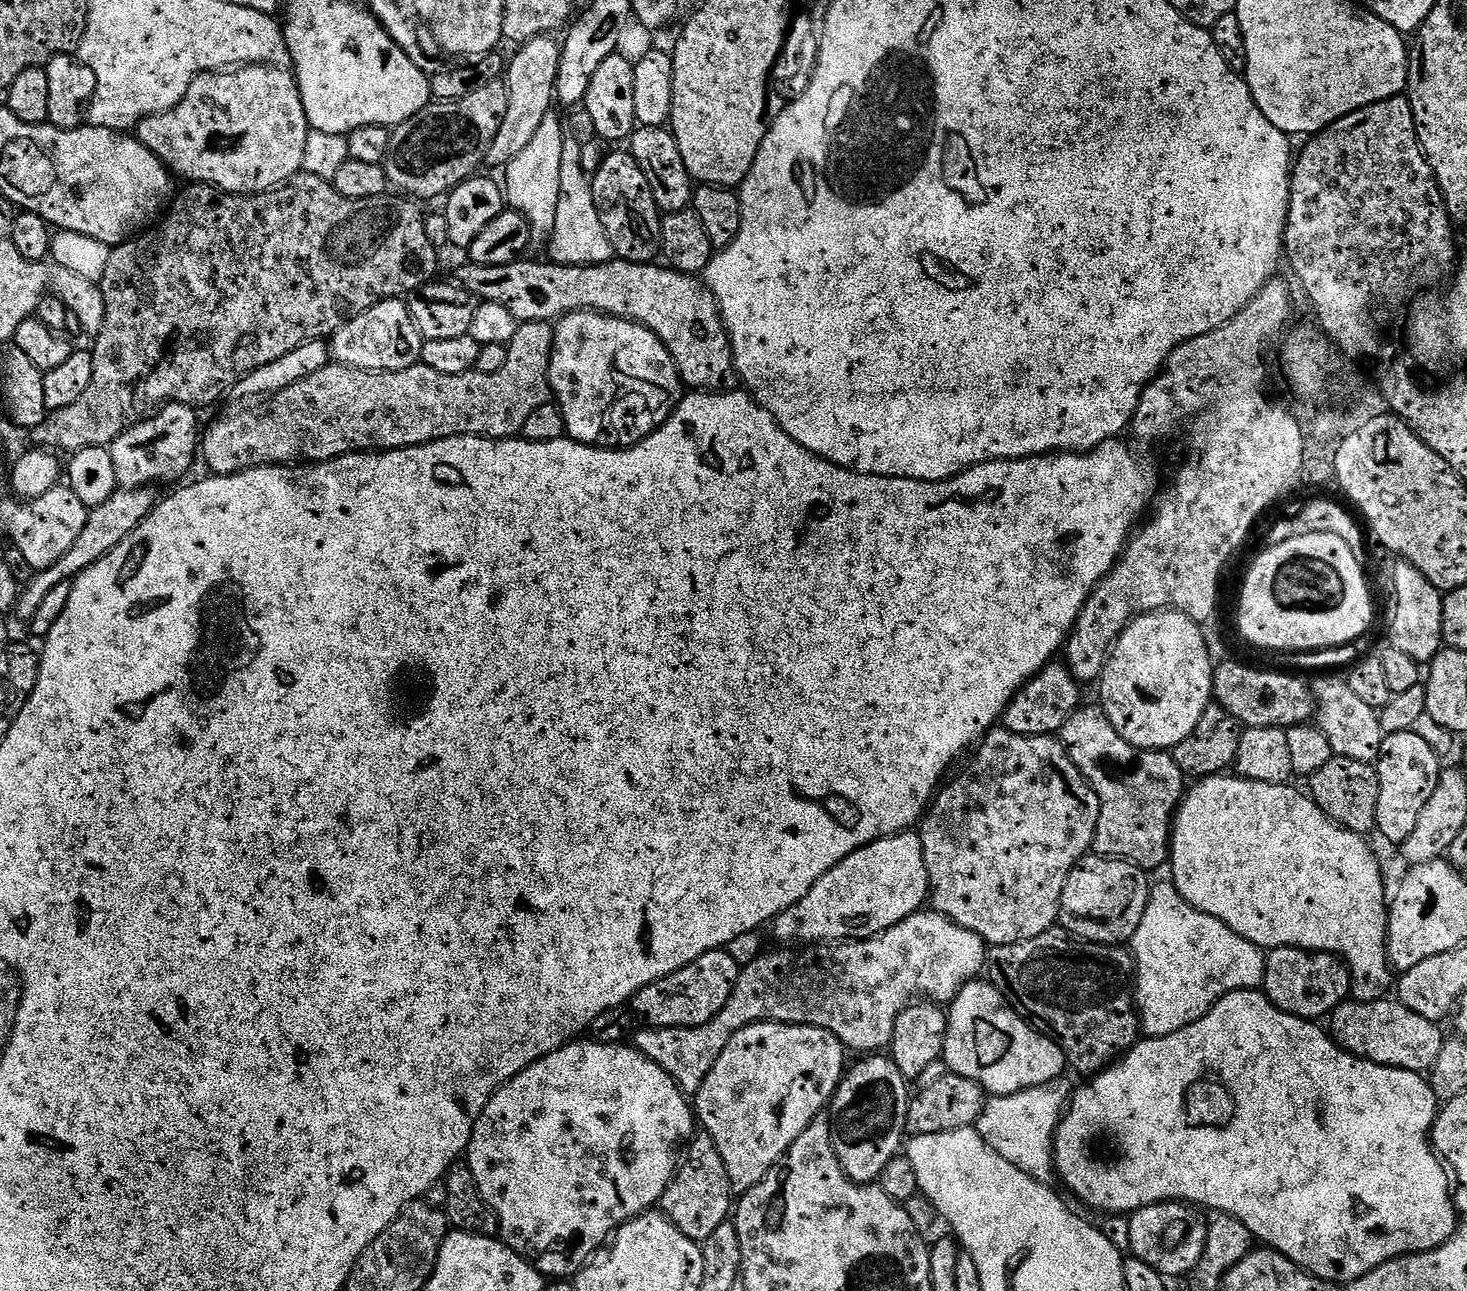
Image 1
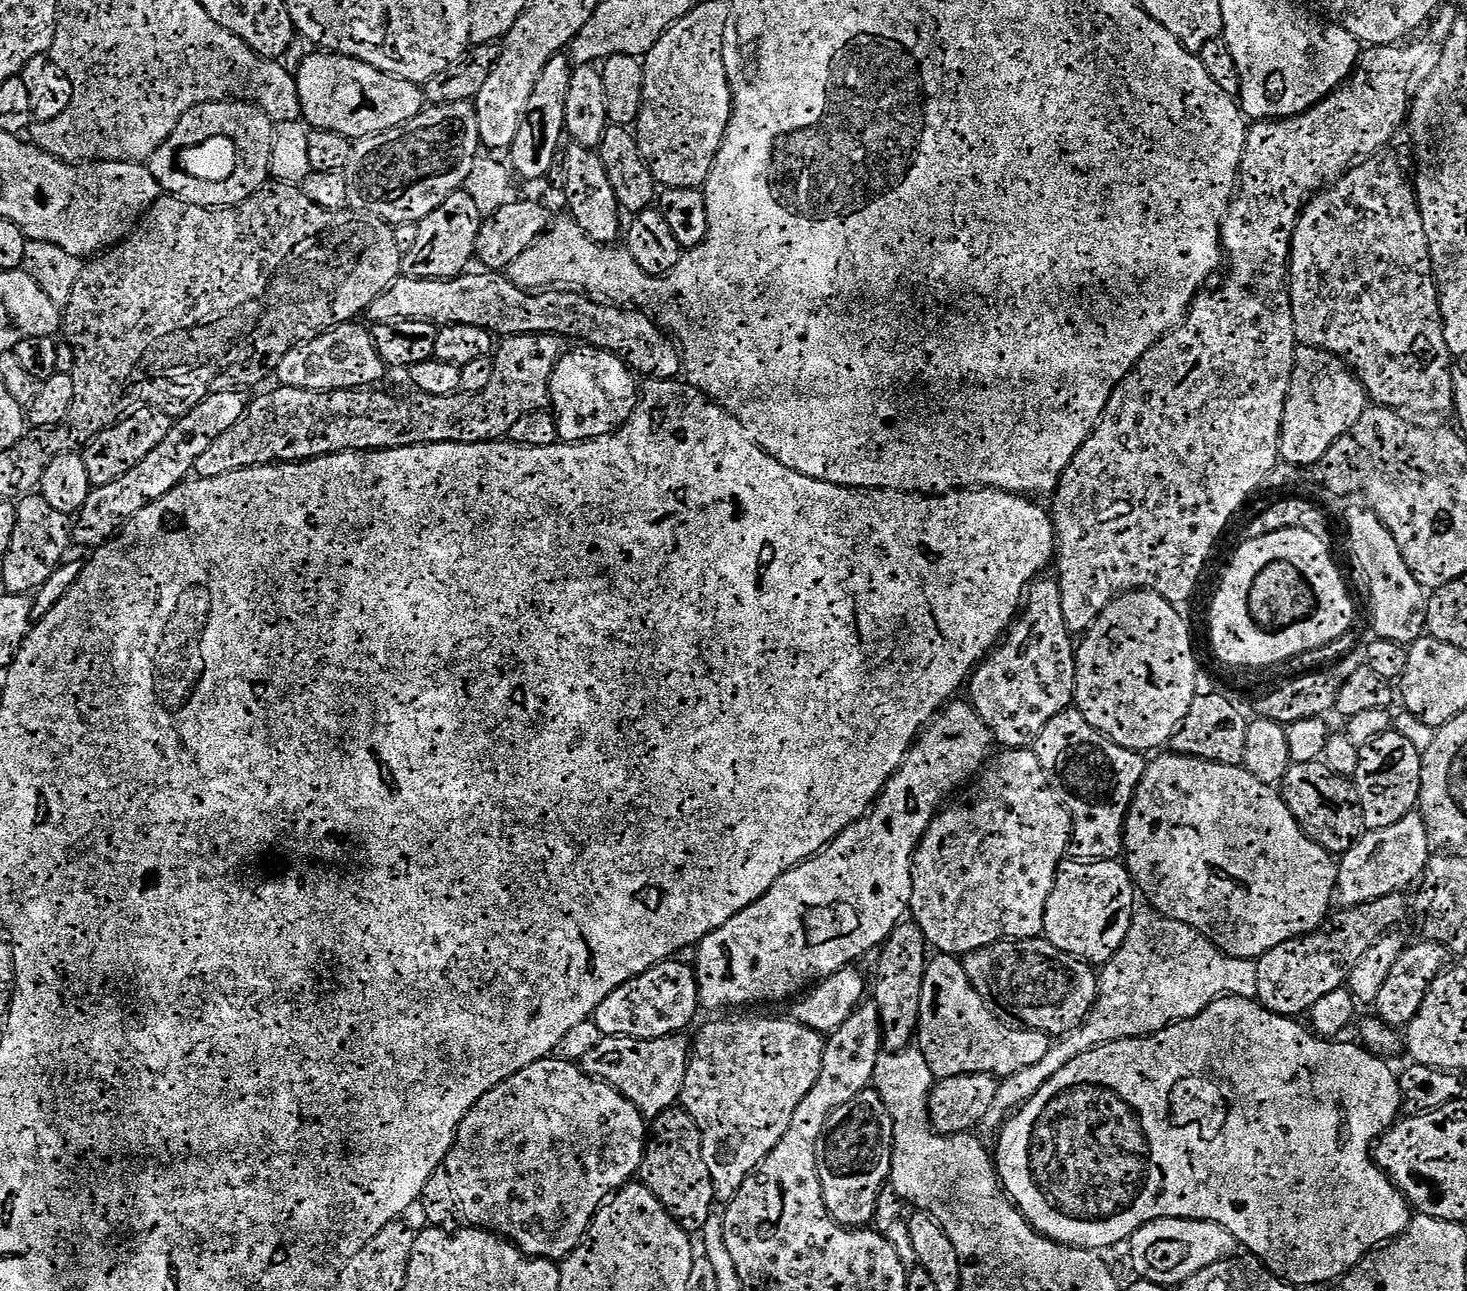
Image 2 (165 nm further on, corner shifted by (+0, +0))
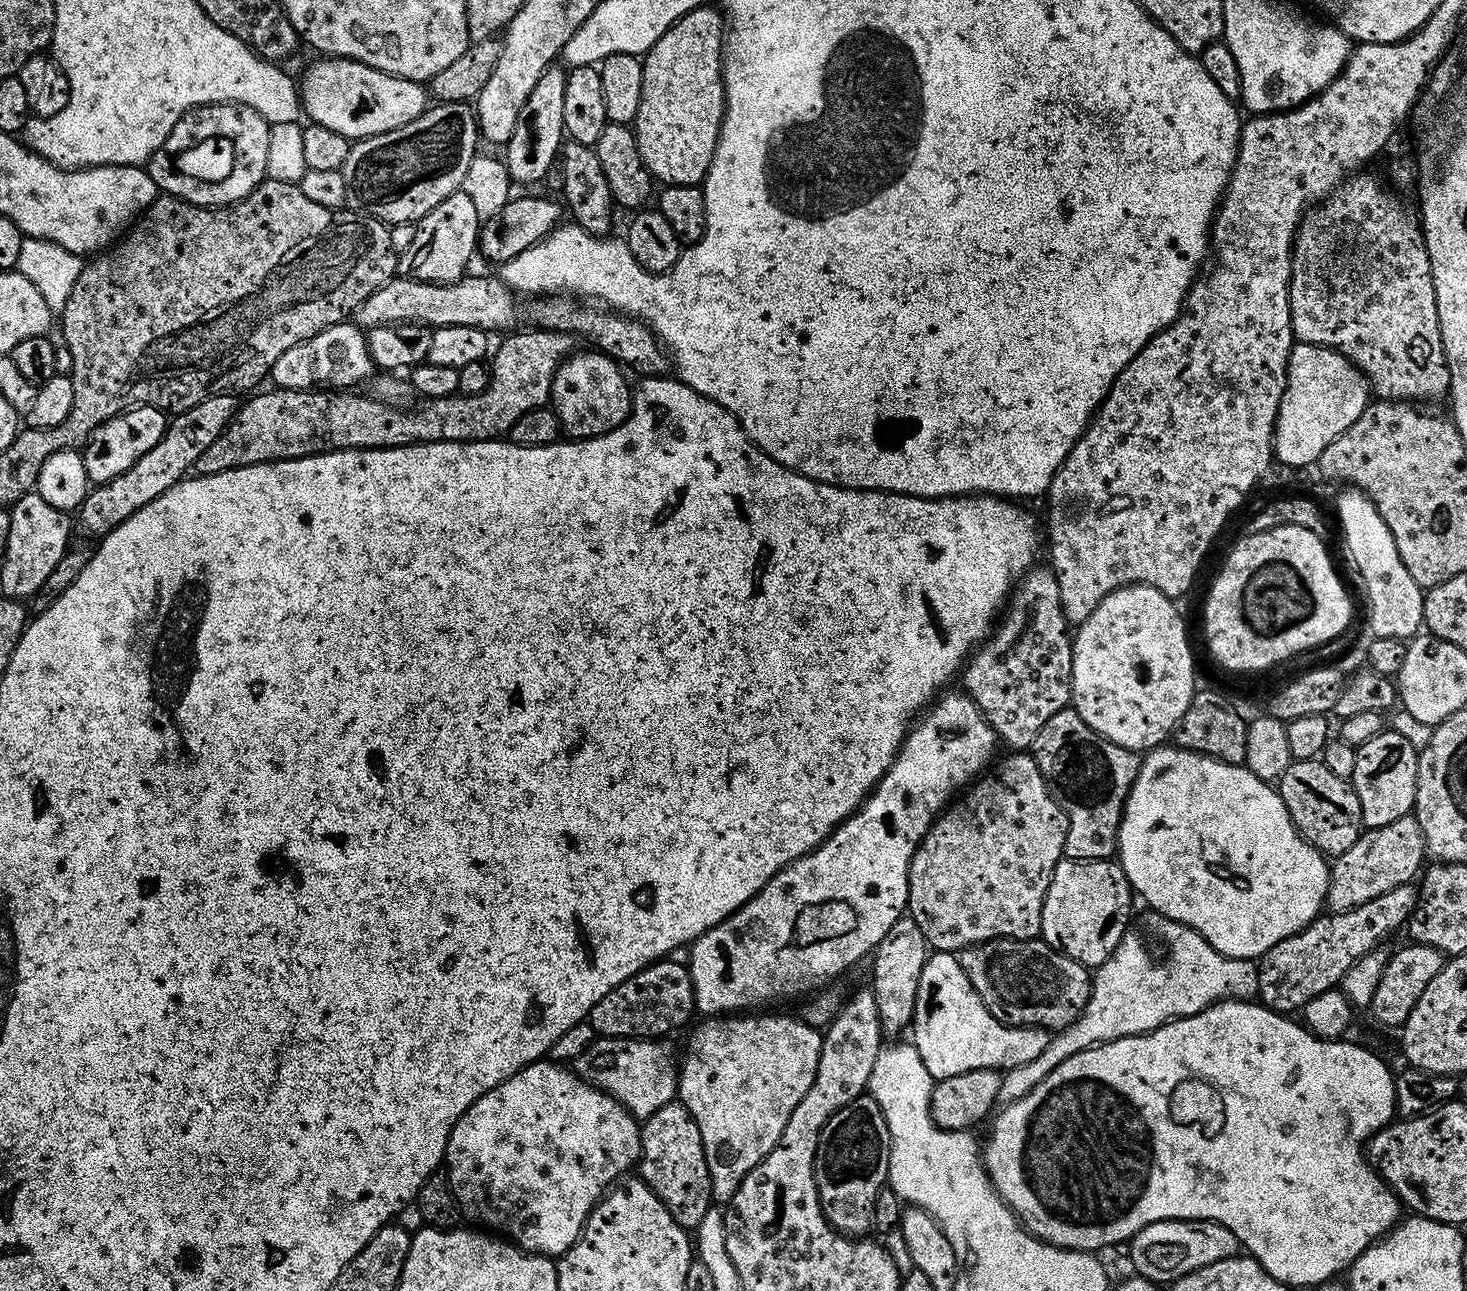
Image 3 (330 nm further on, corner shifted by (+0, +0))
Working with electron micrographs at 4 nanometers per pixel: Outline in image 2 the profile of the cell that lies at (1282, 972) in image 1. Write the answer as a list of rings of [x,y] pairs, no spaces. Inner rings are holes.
[[[1403,891],[1374,898],[1362,905],[1354,905],[1337,911],[1324,921],[1315,932],[1287,940],[1262,954],[1258,966],[1258,994],[1255,999],[1266,1010],[1279,1016],[1300,1018],[1311,1013],[1314,1002],[1322,1002],[1331,992],[1337,992],[1348,983],[1348,975],[1354,970],[1358,958],[1374,946],[1377,936],[1383,936],[1393,926],[1409,915],[1410,908],[1404,905]]]

